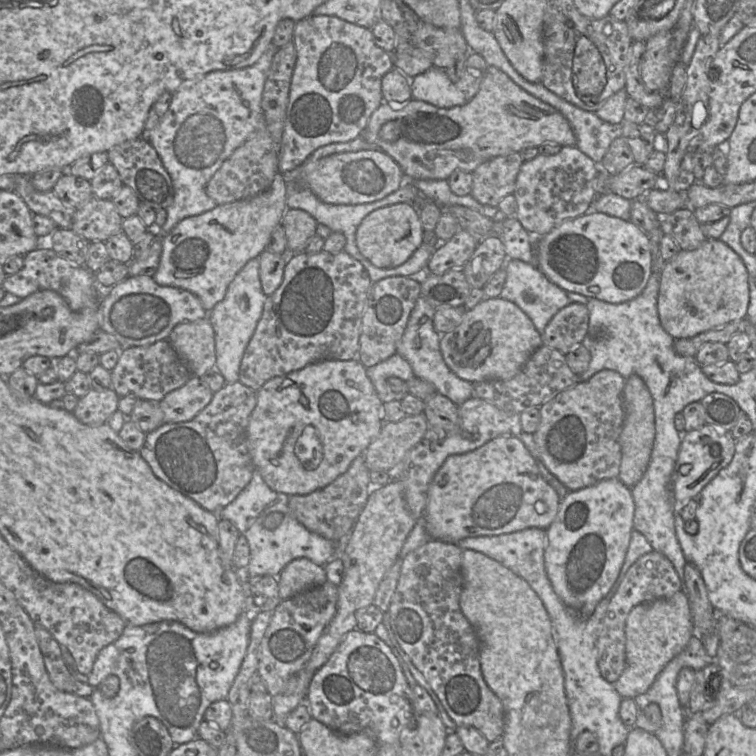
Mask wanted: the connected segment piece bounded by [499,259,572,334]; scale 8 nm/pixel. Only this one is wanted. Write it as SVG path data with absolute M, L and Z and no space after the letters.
M507 259L503 268L506 271L506 280L499 297L516 304L531 319L540 334L557 311L572 302L566 291L549 280L536 264Z

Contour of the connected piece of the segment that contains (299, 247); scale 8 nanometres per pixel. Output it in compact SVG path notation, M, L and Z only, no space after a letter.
M302 209L286 210L281 225L287 238L289 255L304 252L308 241L316 234L316 220Z

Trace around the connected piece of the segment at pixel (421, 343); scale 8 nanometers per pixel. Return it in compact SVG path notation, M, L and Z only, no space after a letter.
M429 304L429 312L423 317L420 315L405 359L410 364L415 378L431 383L438 393L459 406L472 398L473 384L455 375L444 362L440 351L440 335L434 330L432 323L435 311L436 308Z

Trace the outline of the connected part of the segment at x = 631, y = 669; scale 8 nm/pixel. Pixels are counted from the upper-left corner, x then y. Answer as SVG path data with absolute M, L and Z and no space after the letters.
M684 591L634 606L625 624L625 668L614 683L618 694L622 698L634 699L647 692L663 668L688 645L693 635L690 606Z

